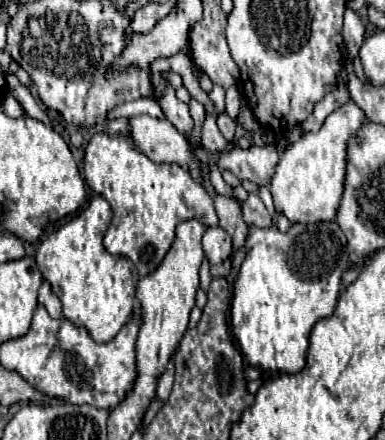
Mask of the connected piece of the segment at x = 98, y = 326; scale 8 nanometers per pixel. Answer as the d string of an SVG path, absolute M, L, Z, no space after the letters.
M95 196L91 198L89 206L81 210L73 220L63 224L57 232L49 234L41 244L37 246L35 252L35 262L39 270L43 272L43 278L51 284L51 290L57 294L57 298L63 304L63 316L71 320L77 328L85 328L89 336L95 342L111 342L117 332L127 324L133 304L135 304L135 284L137 284L137 270L133 262L125 256L111 256L103 248L103 234L111 222L111 206L105 198Z

